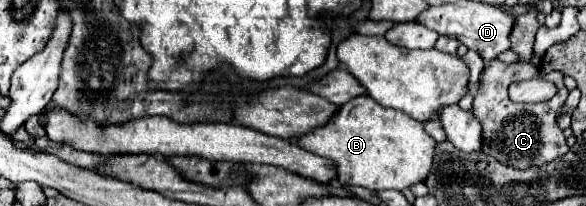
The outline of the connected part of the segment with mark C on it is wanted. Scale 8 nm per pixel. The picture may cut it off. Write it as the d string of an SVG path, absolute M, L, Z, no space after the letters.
M489 60L481 72L479 88L473 100L473 114L479 118L483 126L483 152L495 156L503 164L511 164L515 168L529 168L529 166L543 166L559 156L563 156L569 146L565 142L563 130L555 122L557 110L567 100L569 90L563 84L561 72L543 74L545 80L557 86L557 94L541 104L515 104L507 96L507 88L519 80L537 78L539 70L533 64L505 64L501 60Z

